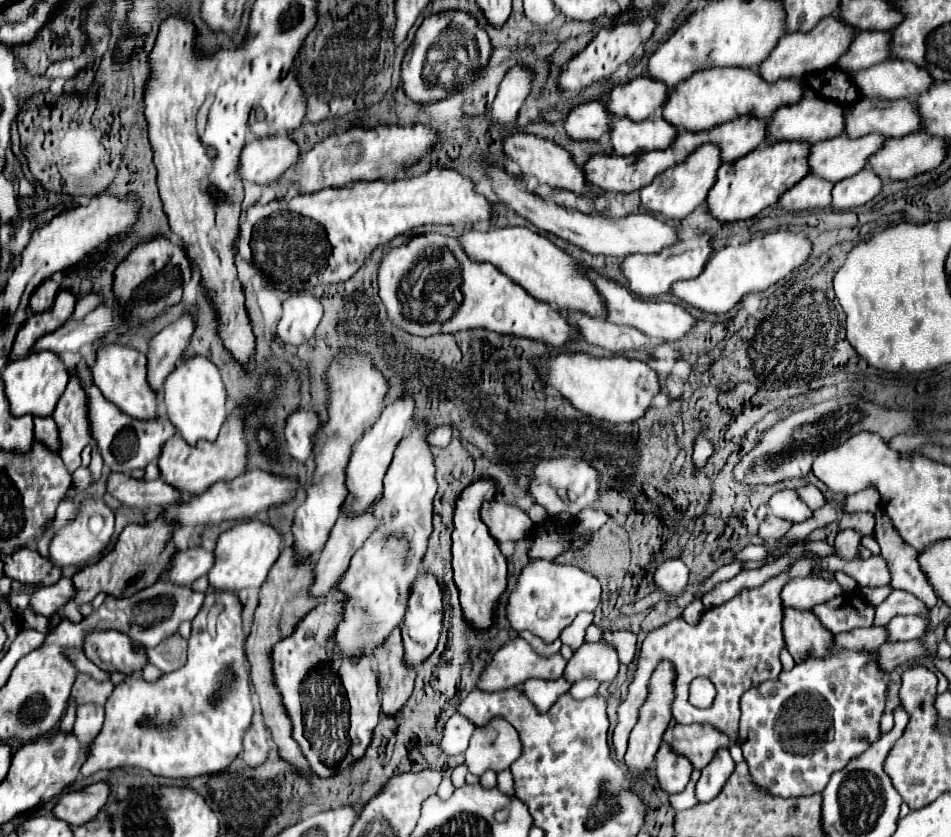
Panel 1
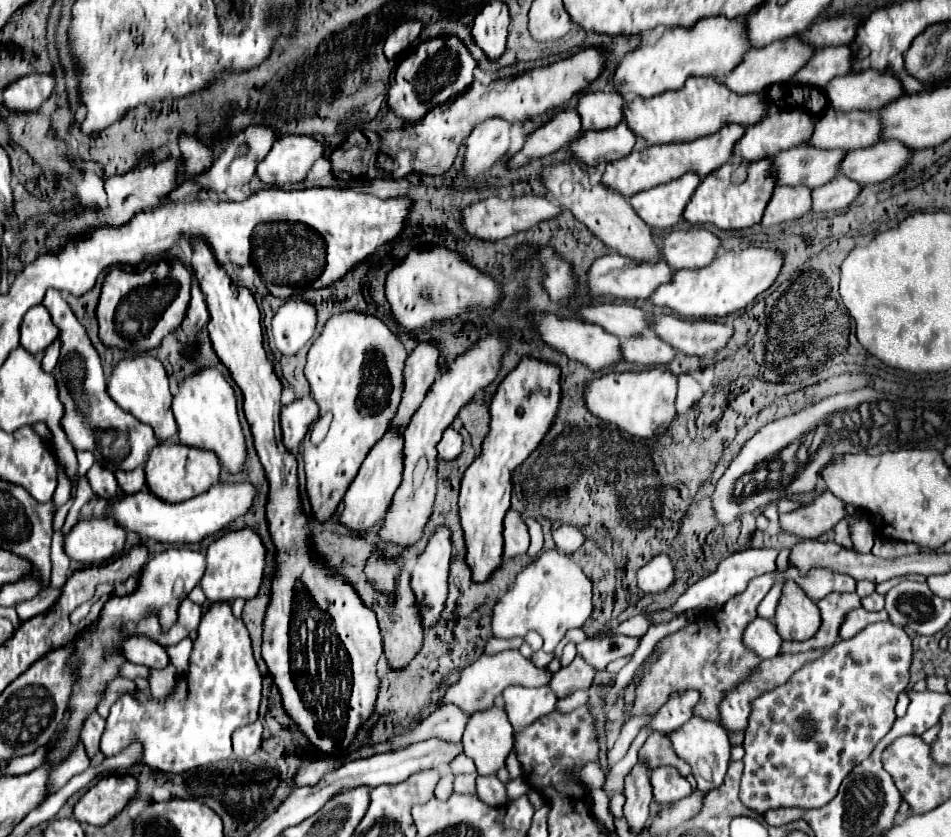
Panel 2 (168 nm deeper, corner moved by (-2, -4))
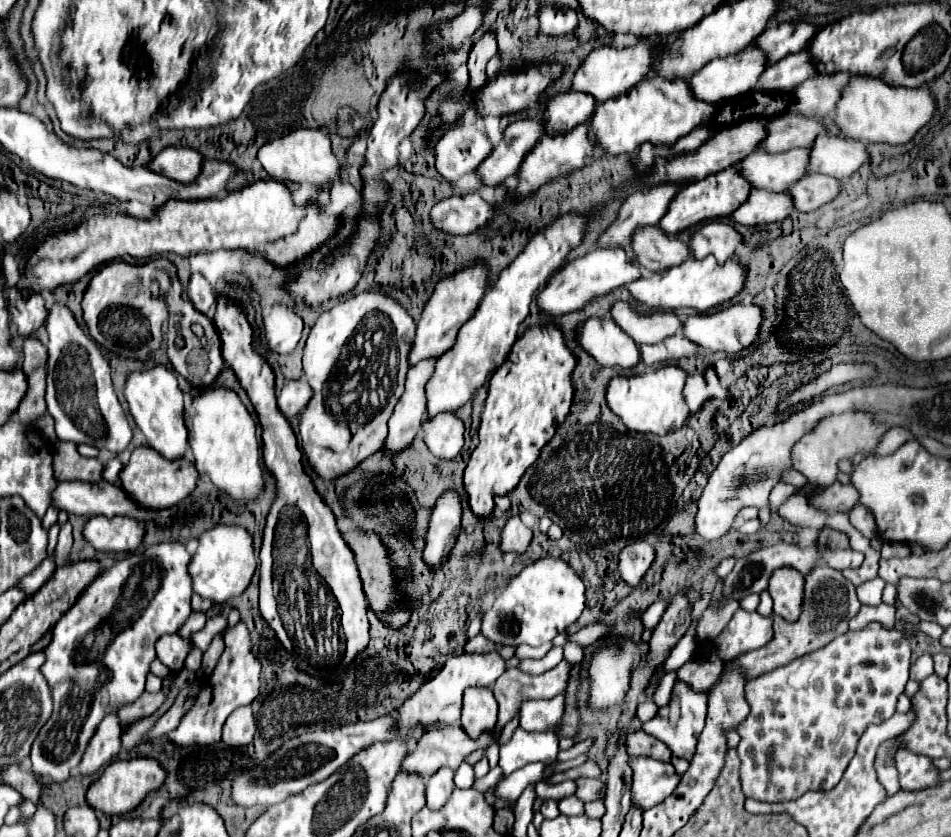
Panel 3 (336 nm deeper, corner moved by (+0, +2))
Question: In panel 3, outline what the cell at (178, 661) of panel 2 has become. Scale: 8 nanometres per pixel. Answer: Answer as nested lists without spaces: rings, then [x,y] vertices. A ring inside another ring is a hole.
[[[192,648],[184,666],[188,670],[192,670],[192,672],[198,672],[200,670],[200,664],[202,664],[202,650],[200,648]]]

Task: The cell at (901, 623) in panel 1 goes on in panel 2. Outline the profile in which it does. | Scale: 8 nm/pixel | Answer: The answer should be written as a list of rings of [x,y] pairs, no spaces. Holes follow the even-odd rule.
[[[878,622],[866,626],[850,640],[836,642],[822,658],[808,662],[794,672],[786,684],[754,698],[744,740],[746,754],[740,800],[756,814],[776,808],[812,810],[828,804],[848,772],[864,762],[874,746],[890,732],[890,726],[896,720],[894,706],[898,694],[906,688],[910,678],[910,656],[912,642],[904,628],[892,622]]]

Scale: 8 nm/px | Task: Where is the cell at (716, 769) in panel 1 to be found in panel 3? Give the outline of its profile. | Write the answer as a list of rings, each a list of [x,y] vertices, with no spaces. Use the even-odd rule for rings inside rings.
[[[676,680],[674,682],[674,688],[672,688],[672,696],[670,696],[670,702],[662,708],[658,708],[656,716],[650,718],[648,722],[644,722],[642,730],[646,730],[648,734],[660,738],[670,750],[674,756],[680,756],[680,758],[686,758],[690,760],[694,750],[696,750],[696,742],[698,742],[698,736],[700,732],[704,730],[704,720],[706,720],[706,702],[708,702],[708,694],[706,692],[696,692],[692,690],[690,684],[682,682],[682,680]]]

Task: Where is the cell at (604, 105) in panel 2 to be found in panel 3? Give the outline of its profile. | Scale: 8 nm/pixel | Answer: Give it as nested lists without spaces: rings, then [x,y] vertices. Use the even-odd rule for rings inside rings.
[[[564,92],[556,94],[546,102],[542,120],[548,136],[566,134],[570,128],[590,120],[594,112],[594,98],[582,92]]]

